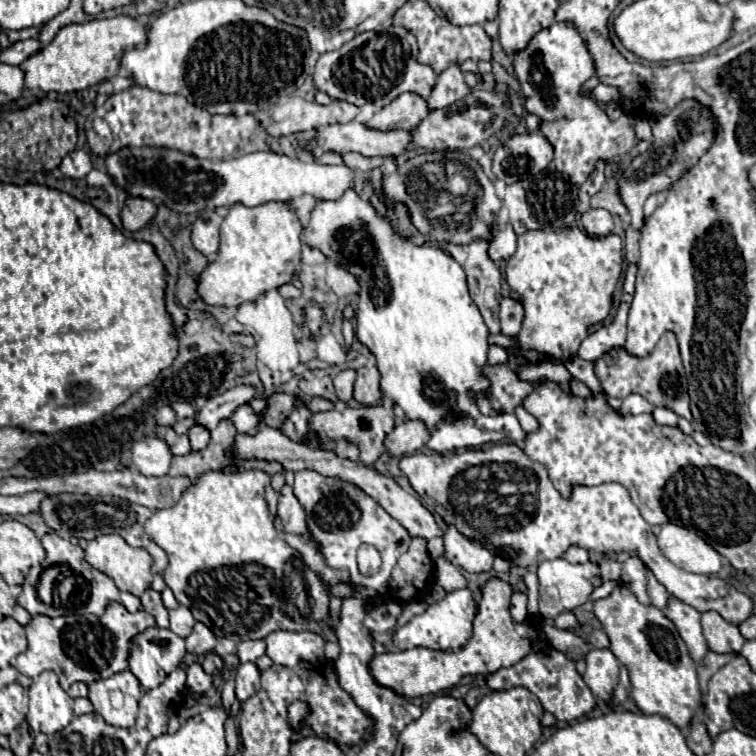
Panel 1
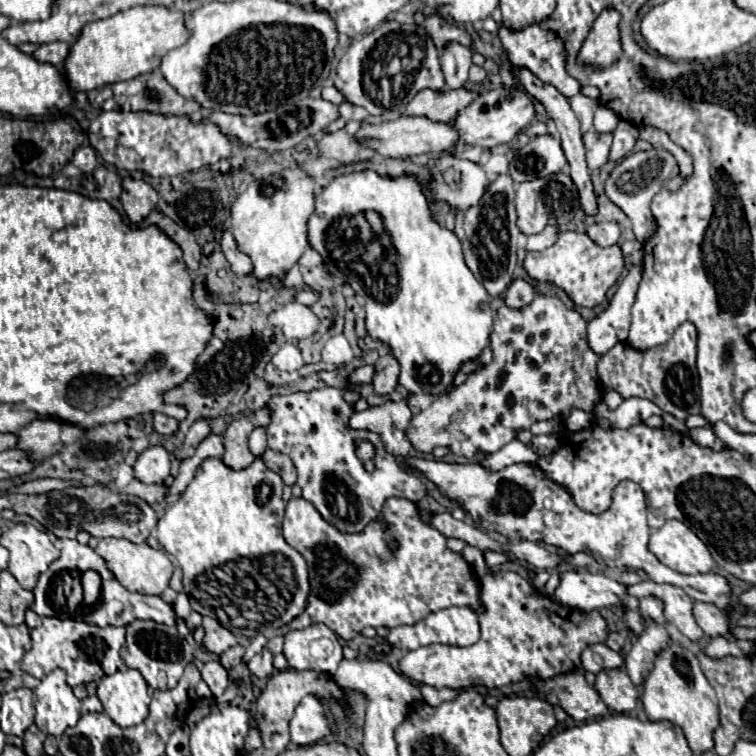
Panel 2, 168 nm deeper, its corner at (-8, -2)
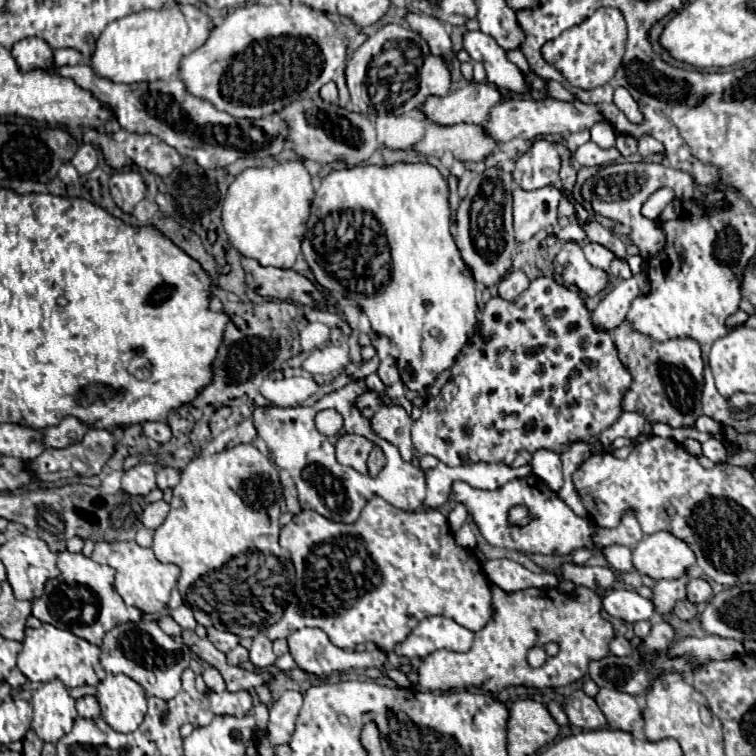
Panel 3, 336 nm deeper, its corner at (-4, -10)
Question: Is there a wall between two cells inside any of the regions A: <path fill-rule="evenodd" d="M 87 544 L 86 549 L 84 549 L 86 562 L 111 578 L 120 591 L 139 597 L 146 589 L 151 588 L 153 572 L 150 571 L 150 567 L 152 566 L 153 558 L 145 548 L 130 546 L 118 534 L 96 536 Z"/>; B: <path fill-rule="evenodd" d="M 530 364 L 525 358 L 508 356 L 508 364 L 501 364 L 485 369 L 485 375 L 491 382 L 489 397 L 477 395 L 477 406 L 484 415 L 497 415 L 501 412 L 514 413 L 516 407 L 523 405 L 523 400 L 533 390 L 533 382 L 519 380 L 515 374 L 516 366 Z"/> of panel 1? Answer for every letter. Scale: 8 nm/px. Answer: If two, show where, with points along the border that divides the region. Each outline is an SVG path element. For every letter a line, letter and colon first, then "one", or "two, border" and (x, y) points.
A: one
B: one

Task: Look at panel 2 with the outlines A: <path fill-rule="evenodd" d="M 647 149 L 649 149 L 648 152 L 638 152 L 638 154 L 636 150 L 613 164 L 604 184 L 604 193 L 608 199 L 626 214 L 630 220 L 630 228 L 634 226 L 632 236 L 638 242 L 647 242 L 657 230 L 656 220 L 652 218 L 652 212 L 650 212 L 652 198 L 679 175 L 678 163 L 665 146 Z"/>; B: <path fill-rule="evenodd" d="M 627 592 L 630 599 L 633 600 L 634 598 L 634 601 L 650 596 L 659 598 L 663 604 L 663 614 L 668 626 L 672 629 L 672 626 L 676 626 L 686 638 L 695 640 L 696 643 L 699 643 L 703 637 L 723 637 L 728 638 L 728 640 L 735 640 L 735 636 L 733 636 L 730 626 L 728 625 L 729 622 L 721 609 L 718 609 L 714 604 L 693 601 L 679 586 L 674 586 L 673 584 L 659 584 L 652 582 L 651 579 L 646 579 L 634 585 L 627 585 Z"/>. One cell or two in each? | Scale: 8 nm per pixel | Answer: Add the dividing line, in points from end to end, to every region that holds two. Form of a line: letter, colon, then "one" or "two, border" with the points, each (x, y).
A: one
B: two, border (694, 601), (691, 613), (695, 623), (705, 636)

